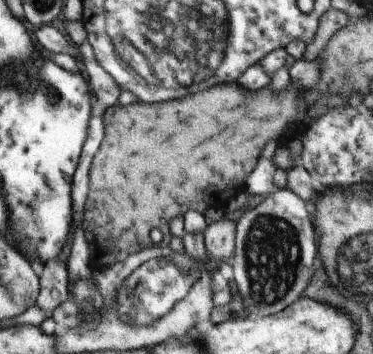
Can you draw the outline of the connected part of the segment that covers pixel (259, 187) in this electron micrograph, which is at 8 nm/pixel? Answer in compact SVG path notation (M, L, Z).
M273 140L265 142L265 146L263 146L263 150L259 154L257 166L253 168L253 172L249 176L245 177L243 190L245 194L265 194L267 196L276 191L271 180L271 176L276 170L271 158L273 150L275 150L275 142Z

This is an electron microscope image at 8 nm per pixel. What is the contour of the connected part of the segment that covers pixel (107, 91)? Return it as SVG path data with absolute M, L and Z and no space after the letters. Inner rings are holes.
M87 38L81 42L78 49L83 61L82 70L89 79L89 85L93 88L93 94L106 108L112 107L116 103L121 89L113 78L97 64Z

